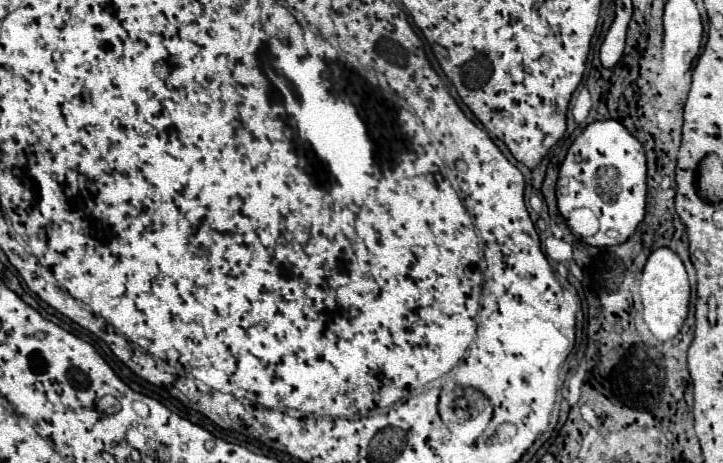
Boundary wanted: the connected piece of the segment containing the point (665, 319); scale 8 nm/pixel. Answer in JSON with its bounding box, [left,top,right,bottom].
[640,248,690,342]

